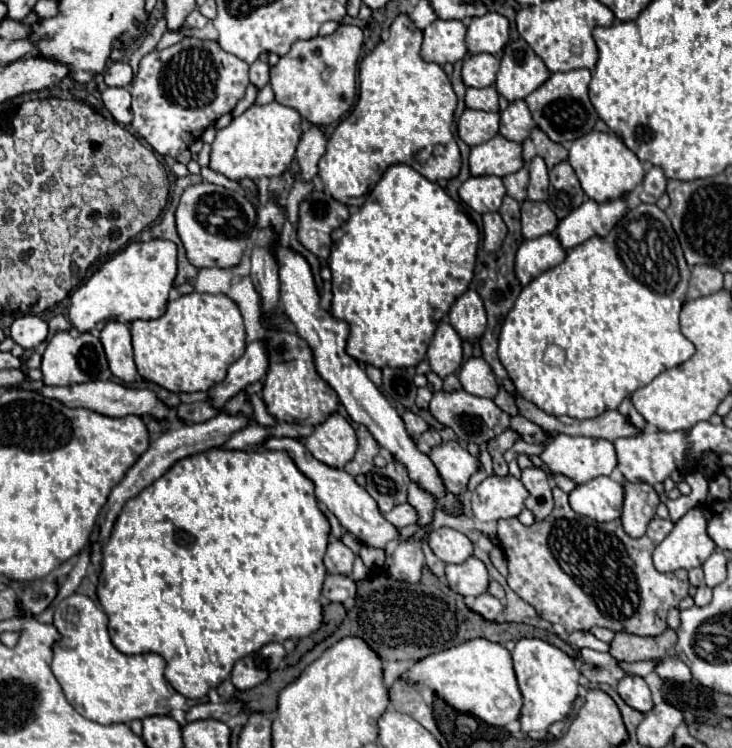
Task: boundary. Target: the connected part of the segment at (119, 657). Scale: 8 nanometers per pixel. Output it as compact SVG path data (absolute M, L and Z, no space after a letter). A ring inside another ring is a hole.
M73 593L63 599L55 607L53 625L61 633L61 641L55 643L51 669L77 713L103 725L131 723L135 719L169 713L155 705L159 699L171 695L163 675L165 659L155 653L123 655L117 651L107 631L107 615L87 595Z

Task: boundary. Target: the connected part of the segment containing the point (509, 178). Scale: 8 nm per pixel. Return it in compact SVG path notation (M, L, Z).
M519 169L517 173L511 173L511 175L505 175L503 177L503 183L505 183L505 189L507 189L507 195L517 199L519 203L523 203L527 199L527 185L529 185L529 173L527 169Z

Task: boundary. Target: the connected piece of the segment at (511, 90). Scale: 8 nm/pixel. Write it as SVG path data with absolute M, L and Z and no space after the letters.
M515 39L505 45L501 69L497 73L497 91L507 101L525 99L541 83L549 79L549 69L543 59L527 45L525 39Z

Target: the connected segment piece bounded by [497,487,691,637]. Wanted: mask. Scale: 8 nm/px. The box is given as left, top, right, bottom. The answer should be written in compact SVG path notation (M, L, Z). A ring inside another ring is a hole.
M553 487L553 497L555 497L555 507L553 507L553 513L549 517L545 517L543 521L537 521L535 525L531 527L525 527L519 519L501 519L497 523L497 537L501 541L501 551L503 555L507 557L507 563L509 563L509 577L507 577L507 583L509 587L523 599L527 601L529 605L533 605L537 609L537 613L547 619L549 623L559 623L565 633L571 633L571 631L589 631L591 627L607 627L611 631L625 631L625 633L633 633L633 635L649 635L649 637L655 637L659 633L663 633L667 629L667 611L671 607L677 607L679 601L687 595L689 591L689 577L687 577L687 571L673 571L673 573L659 573L655 567L653 567L653 561L651 561L651 553L653 549L657 547L657 543L661 543L661 539L665 539L665 535L673 529L673 521L669 519L653 519L647 527L647 533L639 539L633 539L629 537L623 527L621 527L621 519L615 519L615 521L609 521L609 523L597 523L589 517L581 517L577 515L571 507L569 507L569 499L567 499L567 493L561 491L559 487Z

